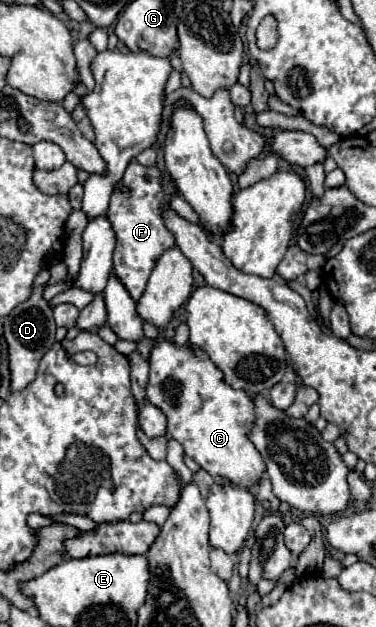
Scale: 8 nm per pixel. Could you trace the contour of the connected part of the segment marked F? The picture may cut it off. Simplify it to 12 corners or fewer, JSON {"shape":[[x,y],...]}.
{"shape":[[127,167],[107,219],[113,273],[141,299],[175,245],[161,211],[171,187],[157,167]]}

